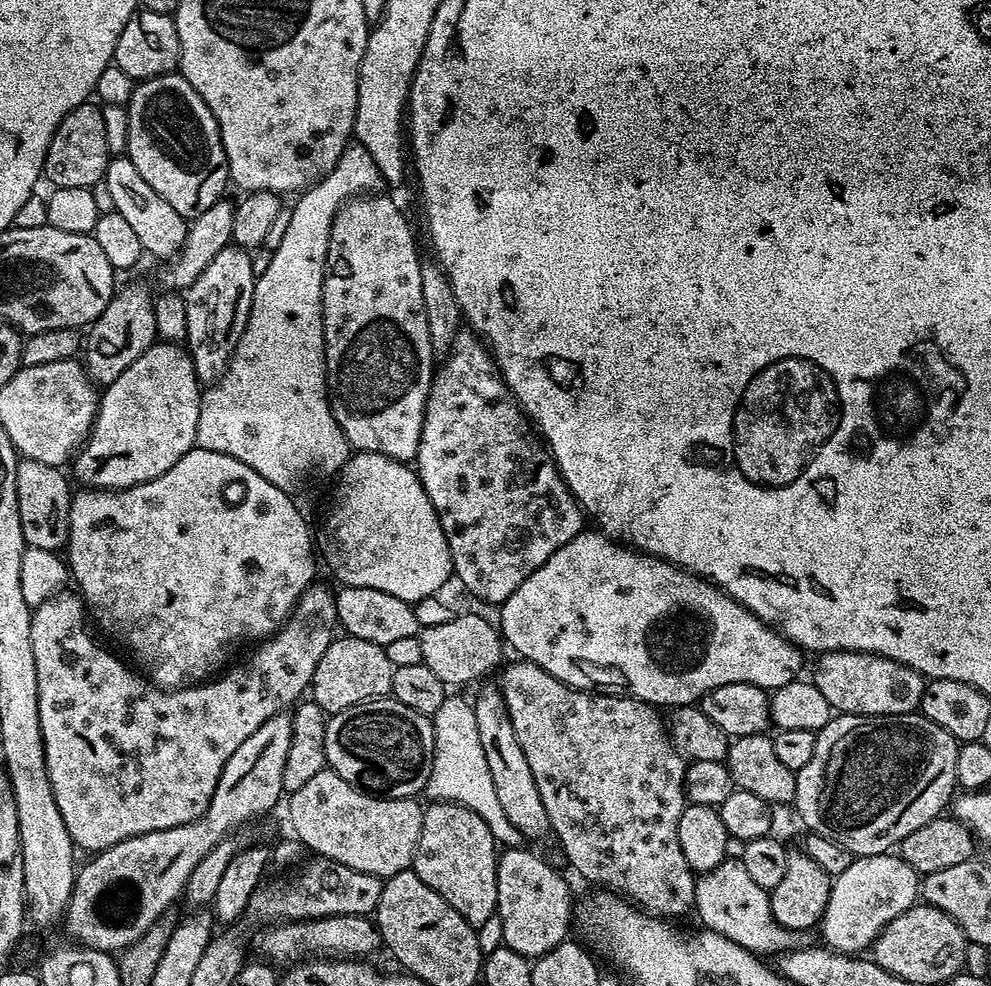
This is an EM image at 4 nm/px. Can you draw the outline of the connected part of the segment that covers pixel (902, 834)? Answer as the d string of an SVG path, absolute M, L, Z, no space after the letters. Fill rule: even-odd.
M919 710L907 712L906 714L890 714L889 716L845 716L843 714L833 715L832 720L821 732L816 733L814 742L814 754L810 762L802 766L802 770L796 773L796 799L794 801L795 815L802 822L806 822L809 833L816 833L830 842L851 852L853 857L857 856L883 856L889 850L895 849L906 838L906 834L914 834L914 830L926 826L926 822L936 819L949 807L954 793L957 791L956 775L954 765L958 758L960 744L948 733L938 726L938 722L930 722Z

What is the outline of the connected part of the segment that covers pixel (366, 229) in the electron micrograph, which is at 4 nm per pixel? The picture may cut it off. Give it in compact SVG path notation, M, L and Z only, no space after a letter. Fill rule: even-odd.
M361 194L341 204L330 226L328 253L324 266L324 285L322 286L322 310L324 311L324 361L328 367L328 391L332 413L348 439L349 445L357 452L377 452L391 459L412 462L416 459L420 441L421 424L424 421L424 404L428 401L428 385L434 375L434 351L430 330L427 328L426 306L423 305L422 280L425 273L420 271L420 256L416 253L416 236L404 217L404 212L388 196L380 194Z

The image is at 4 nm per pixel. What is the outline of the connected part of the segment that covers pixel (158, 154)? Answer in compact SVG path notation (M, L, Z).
M179 71L139 81L126 107L130 118L126 155L138 174L148 176L146 183L157 194L185 218L202 214L222 199L230 177L218 122L198 90Z

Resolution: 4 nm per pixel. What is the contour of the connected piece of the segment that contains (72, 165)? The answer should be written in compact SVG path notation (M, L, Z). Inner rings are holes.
M85 102L62 118L58 130L54 130L54 138L50 138L42 173L43 179L49 180L52 188L95 189L103 181L110 159L106 146L106 125L102 122L103 113L103 107Z

